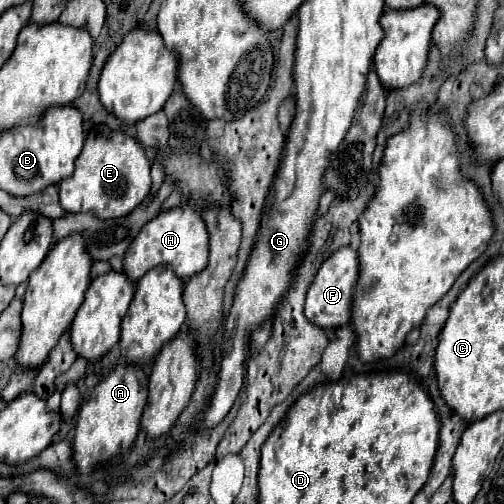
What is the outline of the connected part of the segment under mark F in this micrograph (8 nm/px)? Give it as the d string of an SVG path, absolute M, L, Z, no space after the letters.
M343 246L325 264L321 264L311 288L307 290L305 300L305 318L319 326L319 328L335 328L345 326L351 322L351 308L353 308L353 290L359 280L359 258L357 250L351 246Z

